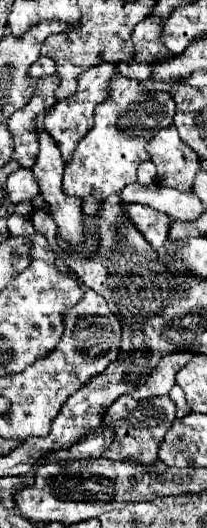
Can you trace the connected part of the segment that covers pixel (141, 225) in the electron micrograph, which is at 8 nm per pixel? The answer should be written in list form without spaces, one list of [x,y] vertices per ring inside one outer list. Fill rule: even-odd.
[[[125,205],[125,215],[137,225],[141,235],[149,241],[153,249],[159,249],[167,241],[167,231],[171,225],[171,219],[165,213],[159,213],[145,205]]]

